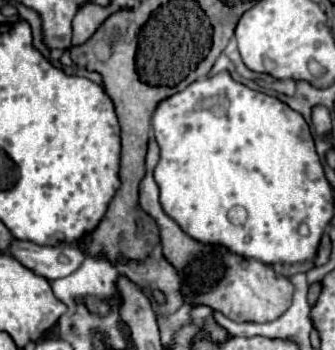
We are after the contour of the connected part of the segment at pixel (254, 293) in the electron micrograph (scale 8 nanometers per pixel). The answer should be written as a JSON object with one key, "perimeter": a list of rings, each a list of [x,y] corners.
{"perimeter":[[[148,167],[146,177],[140,183],[140,207],[154,217],[162,235],[164,259],[176,269],[182,277],[182,297],[186,305],[206,305],[214,311],[224,313],[232,321],[254,321],[266,323],[280,317],[292,301],[294,287],[284,275],[276,275],[274,269],[262,261],[242,257],[216,243],[202,243],[186,235],[176,221],[166,217],[158,203],[158,185],[152,177],[152,167]]]}

